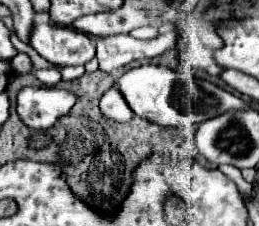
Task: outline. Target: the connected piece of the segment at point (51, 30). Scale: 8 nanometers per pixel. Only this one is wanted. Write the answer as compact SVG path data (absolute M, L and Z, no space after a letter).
M34 23L30 47L54 65L86 65L94 55L94 43L80 31L56 23Z

